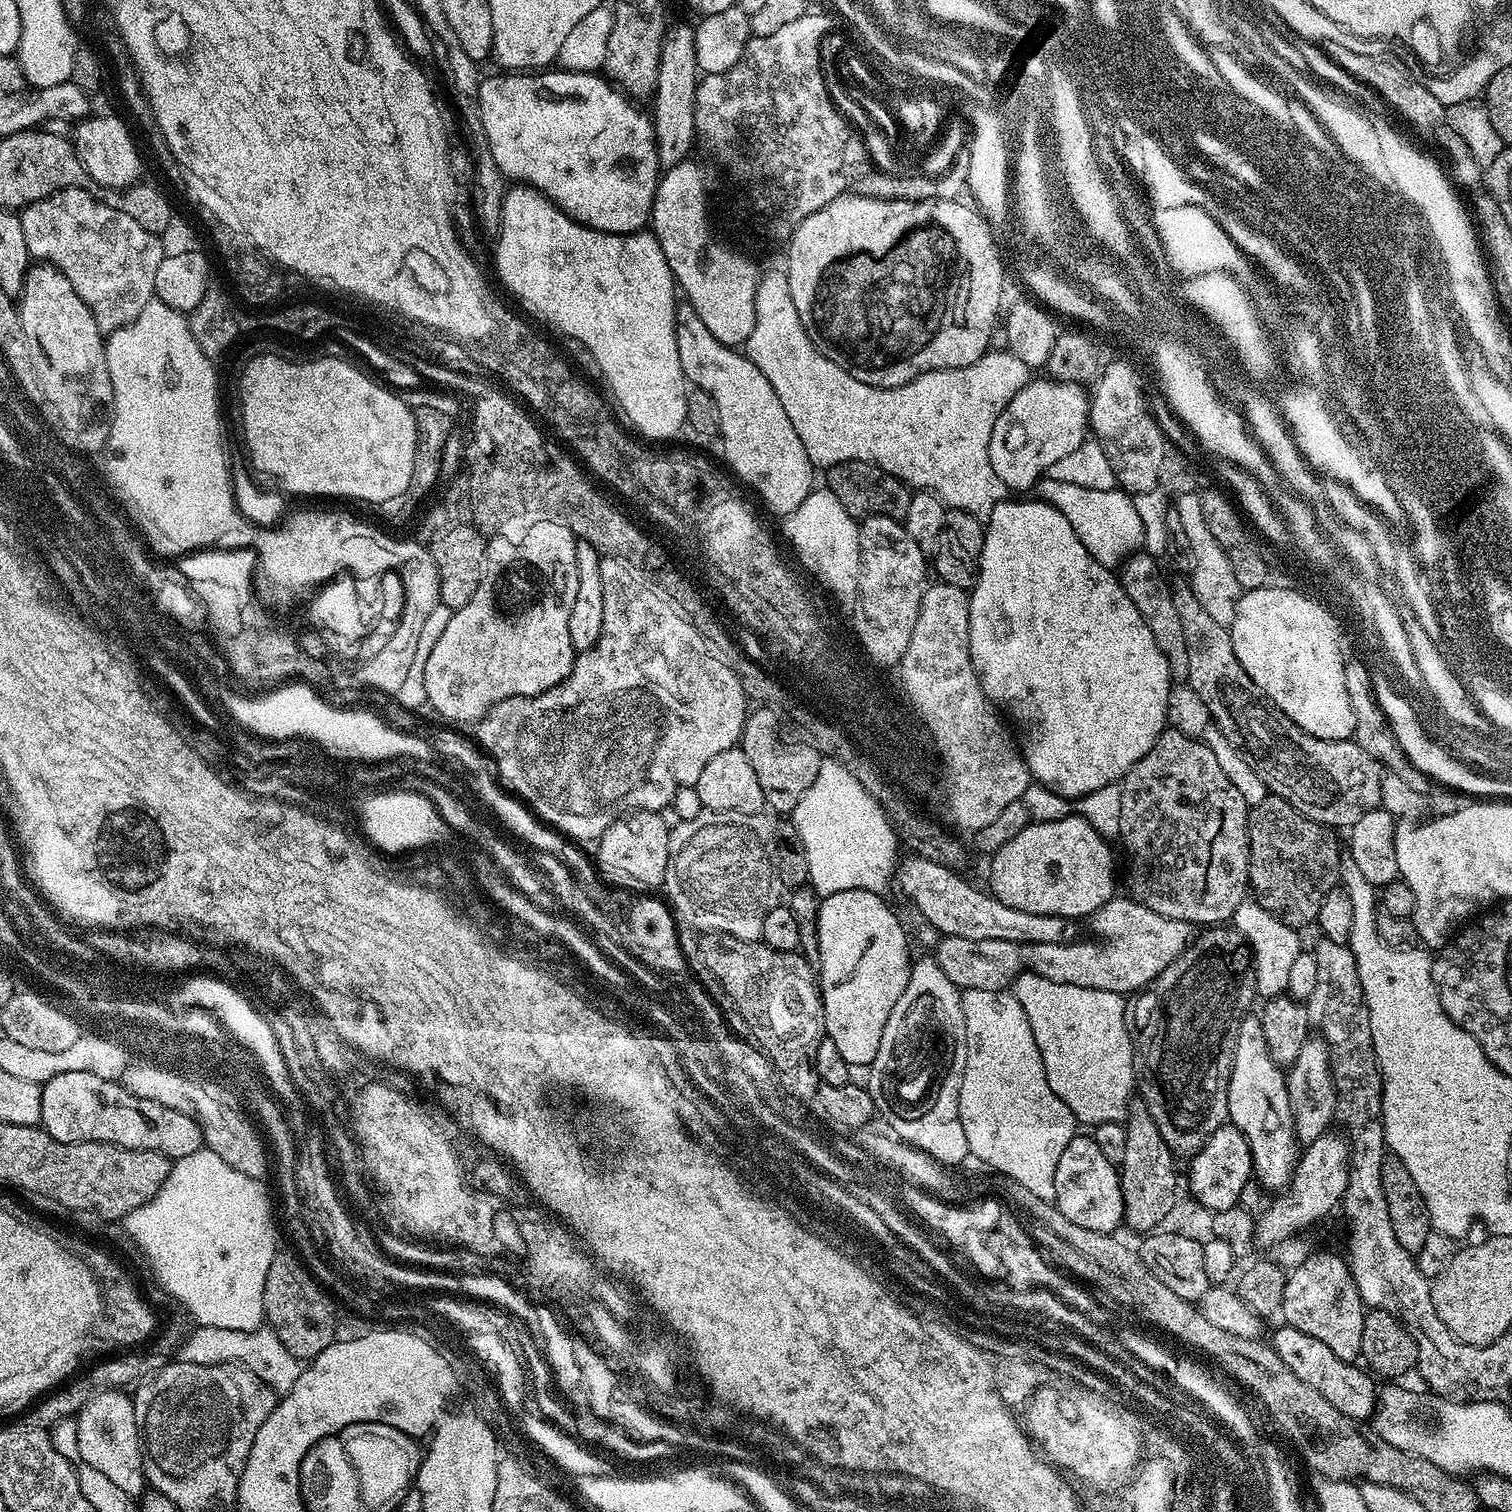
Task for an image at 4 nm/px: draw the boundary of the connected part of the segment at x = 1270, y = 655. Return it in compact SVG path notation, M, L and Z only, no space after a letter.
M1292 592L1251 593L1240 604L1230 625L1234 654L1242 670L1306 734L1323 740L1349 739L1355 730L1355 718L1350 699L1344 696L1336 624L1316 604L1308 604L1308 600L1292 596Z

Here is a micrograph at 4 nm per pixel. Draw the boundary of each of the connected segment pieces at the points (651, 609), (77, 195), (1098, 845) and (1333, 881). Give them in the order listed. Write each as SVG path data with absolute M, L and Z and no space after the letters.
M604 556L602 566L602 634L589 652L577 655L570 674L558 686L537 696L515 696L498 702L488 713L492 716L492 749L487 752L505 789L511 790L535 813L544 824L573 841L599 841L601 834L614 823L633 812L660 812L671 805L680 788L691 788L698 782L698 774L706 770L706 762L722 750L737 747L744 732L749 709L745 705L742 685L726 662L707 648L700 636L680 619L680 609L671 600L653 593L646 582L649 573L643 567L630 565L620 557Z
M87 187L58 190L19 209L18 215L26 233L29 257L53 264L70 278L70 286L78 290L78 298L94 314L101 333L111 334L132 324L154 299L154 278L166 249L157 233L138 226L130 214L118 210L107 199L91 196L88 191Z
M1071 815L1057 820L1029 822L1026 830L1022 830L1022 834L1010 838L1010 842L1006 842L1006 846L1002 846L997 852L991 853L992 865L988 868L988 880L992 883L990 891L993 896L998 898L998 902L1002 902L1006 906L1014 906L1014 910L1026 910L1026 914L1046 914L1047 916L1062 916L1065 918L1076 918L1072 916L1091 918L1104 903L1111 900L1118 892L1118 888L1116 888L1116 860L1112 857L1112 848L1108 844L1111 843L1102 834L1098 834L1098 830L1094 826L1090 826L1090 822L1081 816Z
M1269 794L1262 802L1251 805L1248 814L1248 883L1254 898L1270 914L1291 928L1311 925L1322 898L1340 884L1340 853L1342 844L1336 841L1333 829L1306 818L1280 796Z

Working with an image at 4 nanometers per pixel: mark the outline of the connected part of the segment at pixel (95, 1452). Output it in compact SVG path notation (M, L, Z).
M103 1389L93 1393L78 1412L76 1425L82 1460L107 1476L130 1499L142 1496L148 1486L144 1470L146 1457L131 1395L119 1389Z

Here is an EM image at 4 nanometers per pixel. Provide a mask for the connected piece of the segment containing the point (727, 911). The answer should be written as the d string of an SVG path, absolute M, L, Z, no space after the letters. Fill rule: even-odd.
M704 810L694 818L679 821L671 829L662 892L673 913L683 923L685 920L700 934L760 940L766 914L782 900L777 845L772 840L752 840L748 848L736 848L736 839L740 832L744 836L754 835L756 828L763 826L764 818L751 812Z

